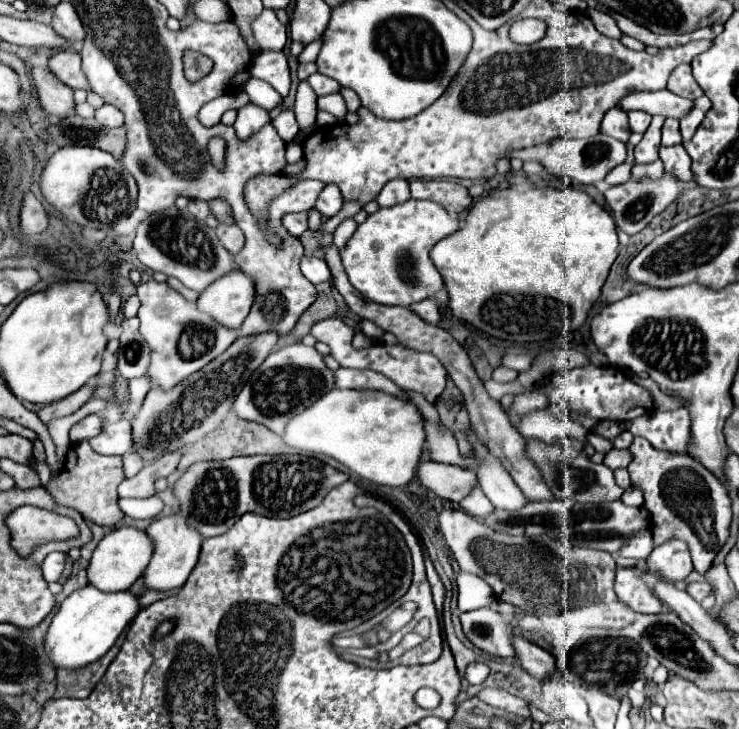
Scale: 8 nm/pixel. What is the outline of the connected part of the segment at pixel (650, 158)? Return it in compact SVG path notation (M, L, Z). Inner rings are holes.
M653 116L651 126L647 128L643 140L635 146L635 164L651 164L659 160L659 144L661 144L661 126L665 118Z

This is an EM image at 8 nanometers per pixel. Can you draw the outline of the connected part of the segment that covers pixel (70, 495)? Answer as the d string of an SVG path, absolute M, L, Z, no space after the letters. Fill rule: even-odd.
M87 440L73 444L67 452L65 466L57 480L49 482L49 492L53 500L61 506L75 508L85 520L93 520L101 526L115 526L121 522L123 512L117 506L117 486L123 482L123 458L121 456L101 456L93 452Z

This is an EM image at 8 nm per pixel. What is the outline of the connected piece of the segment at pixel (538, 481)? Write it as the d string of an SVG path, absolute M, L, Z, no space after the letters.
M333 244L331 246L323 246L323 250L325 250L325 260L327 260L329 268L331 268L331 274L335 276L335 288L345 298L345 304L349 306L349 310L353 314L357 314L359 318L365 318L365 320L375 322L385 332L393 332L403 346L415 348L419 352L433 354L445 366L445 370L449 372L451 380L457 384L457 388L463 392L463 396L465 396L465 408L467 408L469 420L471 420L471 428L473 428L475 436L479 438L479 442L483 442L487 446L487 450L503 464L503 468L511 474L511 478L515 480L515 484L521 488L521 492L529 500L549 500L553 494L549 492L549 488L543 482L543 478L541 478L539 470L535 468L535 464L525 456L525 438L511 426L509 418L503 414L503 410L497 404L497 400L489 398L487 390L483 388L483 382L477 378L477 374L473 370L473 364L471 364L465 348L459 342L455 342L455 338L449 332L445 332L439 326L425 324L409 308L401 308L401 306L379 306L379 304L373 304L373 302L365 304L365 300L361 298L361 294L351 286L345 270L343 270L339 252L335 250L335 246Z

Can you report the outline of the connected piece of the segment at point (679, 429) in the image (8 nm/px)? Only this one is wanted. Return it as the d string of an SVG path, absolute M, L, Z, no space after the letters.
M687 408L673 412L647 412L629 422L627 430L633 436L647 438L655 448L675 454L689 454L691 418Z

